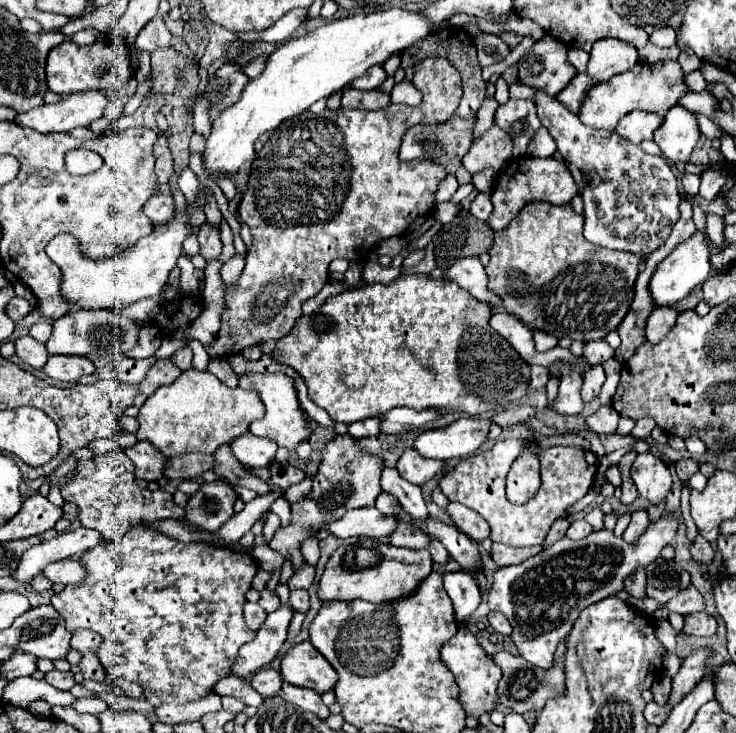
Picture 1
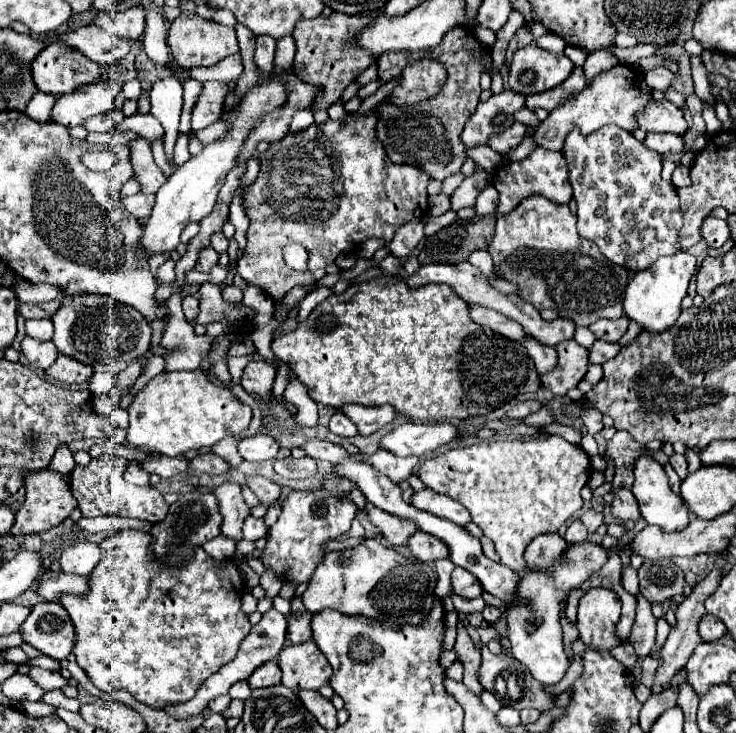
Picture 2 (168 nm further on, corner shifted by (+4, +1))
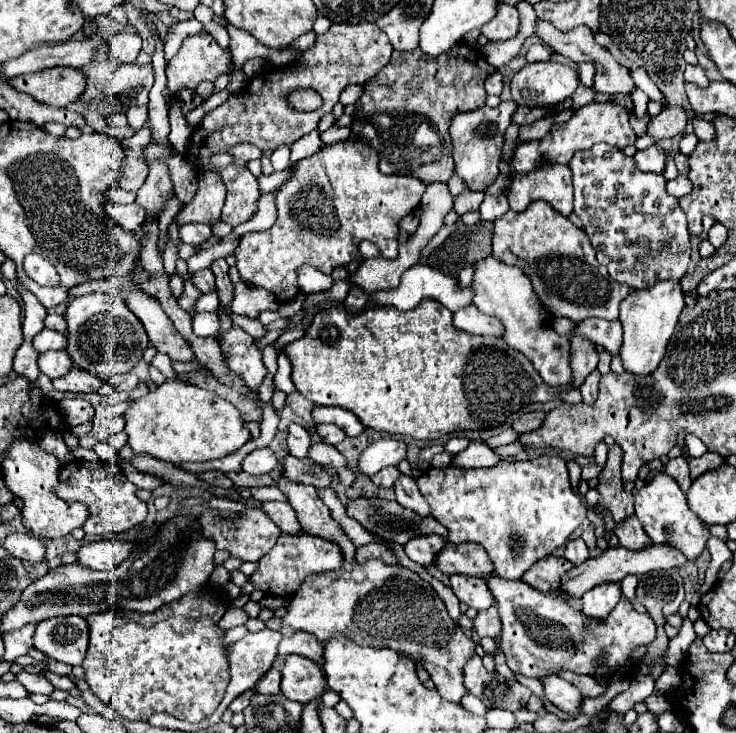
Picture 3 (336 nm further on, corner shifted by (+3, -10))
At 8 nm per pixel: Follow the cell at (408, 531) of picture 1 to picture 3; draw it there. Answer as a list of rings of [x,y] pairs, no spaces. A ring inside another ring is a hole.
[[[447,543],[443,551],[439,551],[439,555],[435,557],[433,567],[447,575],[493,575],[493,563],[487,557],[487,551],[477,543]]]

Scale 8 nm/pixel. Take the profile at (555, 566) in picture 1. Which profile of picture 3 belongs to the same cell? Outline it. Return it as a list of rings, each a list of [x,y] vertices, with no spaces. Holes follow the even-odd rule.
[[[547,675],[541,679],[541,683],[543,683],[545,697],[553,705],[557,705],[565,713],[573,713],[573,715],[579,713],[583,697],[581,697],[577,687],[573,687],[569,681],[561,679],[559,675]]]

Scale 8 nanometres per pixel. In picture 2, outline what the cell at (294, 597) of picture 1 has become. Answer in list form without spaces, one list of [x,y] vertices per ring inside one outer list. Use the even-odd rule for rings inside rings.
[[[298,596],[292,598],[292,612],[288,616],[288,630],[286,630],[286,638],[294,644],[302,644],[312,640],[312,628],[310,628],[310,612],[306,612],[306,608],[302,608],[302,600]]]

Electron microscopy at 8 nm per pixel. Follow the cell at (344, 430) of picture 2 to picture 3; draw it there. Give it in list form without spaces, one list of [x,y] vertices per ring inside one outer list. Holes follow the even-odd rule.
[[[317,425],[317,433],[329,445],[337,445],[337,443],[341,443],[345,439],[343,429],[339,429],[337,425]]]

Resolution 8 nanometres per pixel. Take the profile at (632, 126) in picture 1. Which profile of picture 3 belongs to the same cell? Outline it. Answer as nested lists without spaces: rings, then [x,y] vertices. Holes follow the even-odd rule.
[[[663,107],[663,111],[655,117],[651,117],[649,121],[649,129],[647,129],[647,135],[639,137],[635,141],[635,147],[637,149],[647,149],[659,141],[665,141],[665,139],[673,139],[677,135],[683,135],[685,133],[685,127],[687,127],[687,115],[681,107]]]

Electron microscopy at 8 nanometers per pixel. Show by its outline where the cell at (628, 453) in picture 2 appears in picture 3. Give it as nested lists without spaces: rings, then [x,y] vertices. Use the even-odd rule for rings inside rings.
[[[613,443],[609,447],[607,463],[599,475],[599,487],[597,487],[601,493],[599,505],[611,511],[615,523],[633,515],[633,493],[627,493],[621,481],[621,457],[623,457],[621,447]]]

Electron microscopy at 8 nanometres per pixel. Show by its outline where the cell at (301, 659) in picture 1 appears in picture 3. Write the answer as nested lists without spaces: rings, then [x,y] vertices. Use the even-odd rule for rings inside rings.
[[[289,655],[283,663],[281,673],[281,693],[291,701],[307,705],[327,691],[327,681],[321,667],[317,663],[311,663],[311,659],[303,659],[301,655]]]

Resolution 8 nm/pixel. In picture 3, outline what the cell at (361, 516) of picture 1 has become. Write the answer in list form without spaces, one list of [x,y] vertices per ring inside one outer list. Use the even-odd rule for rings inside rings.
[[[415,535],[415,539],[403,545],[403,549],[411,561],[419,565],[431,565],[443,545],[445,541],[439,535]]]

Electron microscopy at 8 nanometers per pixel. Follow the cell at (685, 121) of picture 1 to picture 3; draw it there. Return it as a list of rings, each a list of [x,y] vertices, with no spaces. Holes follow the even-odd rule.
[[[653,145],[653,147],[647,147],[643,151],[637,151],[635,153],[635,163],[641,171],[649,171],[649,173],[663,173],[663,167],[665,167],[665,151],[663,147],[659,145]]]

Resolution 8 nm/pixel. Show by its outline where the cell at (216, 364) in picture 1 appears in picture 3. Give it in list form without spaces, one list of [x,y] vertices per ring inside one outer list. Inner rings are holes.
[[[265,501],[261,503],[261,509],[269,515],[269,519],[285,533],[299,533],[299,521],[295,519],[295,511],[291,511],[291,505],[279,503],[279,501]]]

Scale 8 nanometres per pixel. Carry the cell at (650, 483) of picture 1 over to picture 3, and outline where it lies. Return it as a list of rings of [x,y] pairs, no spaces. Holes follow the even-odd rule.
[[[657,473],[653,481],[643,485],[637,495],[635,495],[635,515],[641,521],[645,533],[651,537],[653,543],[669,543],[675,545],[685,553],[689,561],[695,561],[709,539],[709,527],[697,519],[697,515],[687,507],[687,497],[675,483],[665,473]]]

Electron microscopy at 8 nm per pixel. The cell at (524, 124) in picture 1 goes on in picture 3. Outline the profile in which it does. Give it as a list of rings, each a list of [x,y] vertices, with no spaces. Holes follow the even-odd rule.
[[[501,101],[499,107],[479,107],[475,111],[457,113],[451,123],[451,137],[453,137],[453,159],[455,159],[455,175],[463,177],[471,191],[485,191],[489,185],[495,183],[499,175],[499,161],[505,131],[511,125],[511,117],[517,105],[513,101]]]

